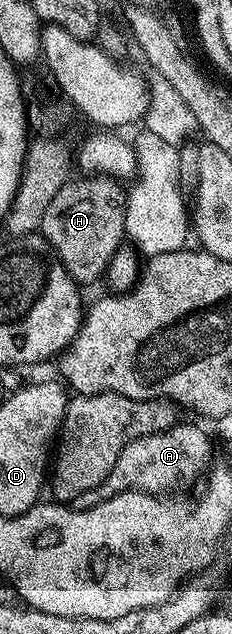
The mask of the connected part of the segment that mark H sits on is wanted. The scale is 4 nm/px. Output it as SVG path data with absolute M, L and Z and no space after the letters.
M82 176L79 182L67 181L52 196L40 233L46 245L56 253L57 261L79 284L94 282L103 277L109 262L126 238L126 194L119 183L109 176Z

